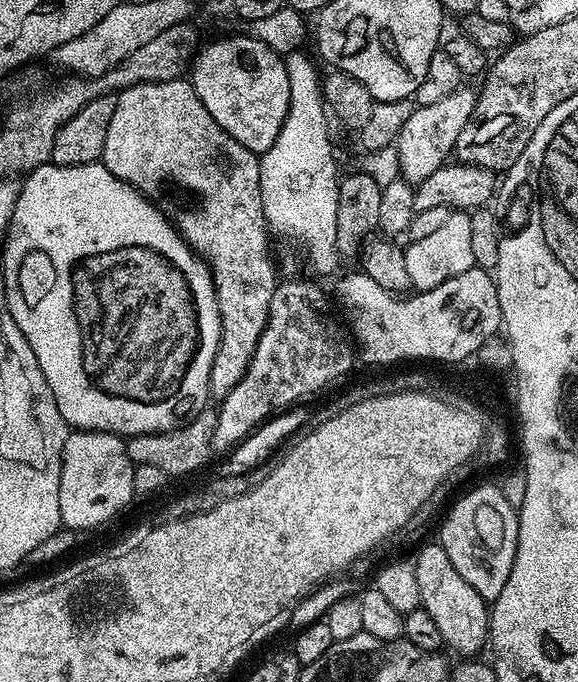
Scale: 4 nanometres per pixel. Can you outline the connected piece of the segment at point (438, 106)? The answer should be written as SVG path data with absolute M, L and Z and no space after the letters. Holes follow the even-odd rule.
M461 86L446 98L438 98L438 102L430 102L430 106L416 106L406 124L397 133L394 145L400 163L400 176L409 184L421 184L434 170L444 167L453 155L458 134L466 126L466 122L476 109L477 93L467 86ZM448 156L448 157L447 157Z

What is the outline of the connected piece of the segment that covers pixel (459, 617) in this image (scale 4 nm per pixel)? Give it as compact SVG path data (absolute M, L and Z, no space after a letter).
M439 542L424 544L420 553L414 556L414 563L418 570L418 590L422 590L420 607L434 618L438 631L442 633L444 648L453 648L461 652L461 657L472 658L475 652L485 651L490 640L490 604L454 570L454 562L450 562L450 554L446 554Z

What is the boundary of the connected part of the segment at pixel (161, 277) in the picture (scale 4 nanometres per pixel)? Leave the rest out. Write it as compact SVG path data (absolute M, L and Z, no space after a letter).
M49 162L40 165L38 168L31 169L23 177L23 181L24 185L18 194L18 206L14 206L14 214L8 223L8 235L3 237L2 240L2 244L4 244L4 288L2 288L2 294L6 298L6 306L10 310L14 322L18 322L18 330L22 330L26 342L30 342L30 350L34 350L34 358L38 358L38 366L54 394L54 402L58 402L58 410L62 410L64 421L76 430L114 432L121 438L127 438L138 434L168 432L170 429L179 428L181 424L195 418L210 400L208 390L210 386L210 366L214 366L214 354L218 350L218 342L220 341L220 311L216 301L216 288L212 284L212 274L207 263L193 252L183 236L176 231L175 224L144 193L137 190L133 184L126 183L125 180L117 180L114 174L110 174L108 167L103 162L83 164L82 166L62 166L61 164Z

